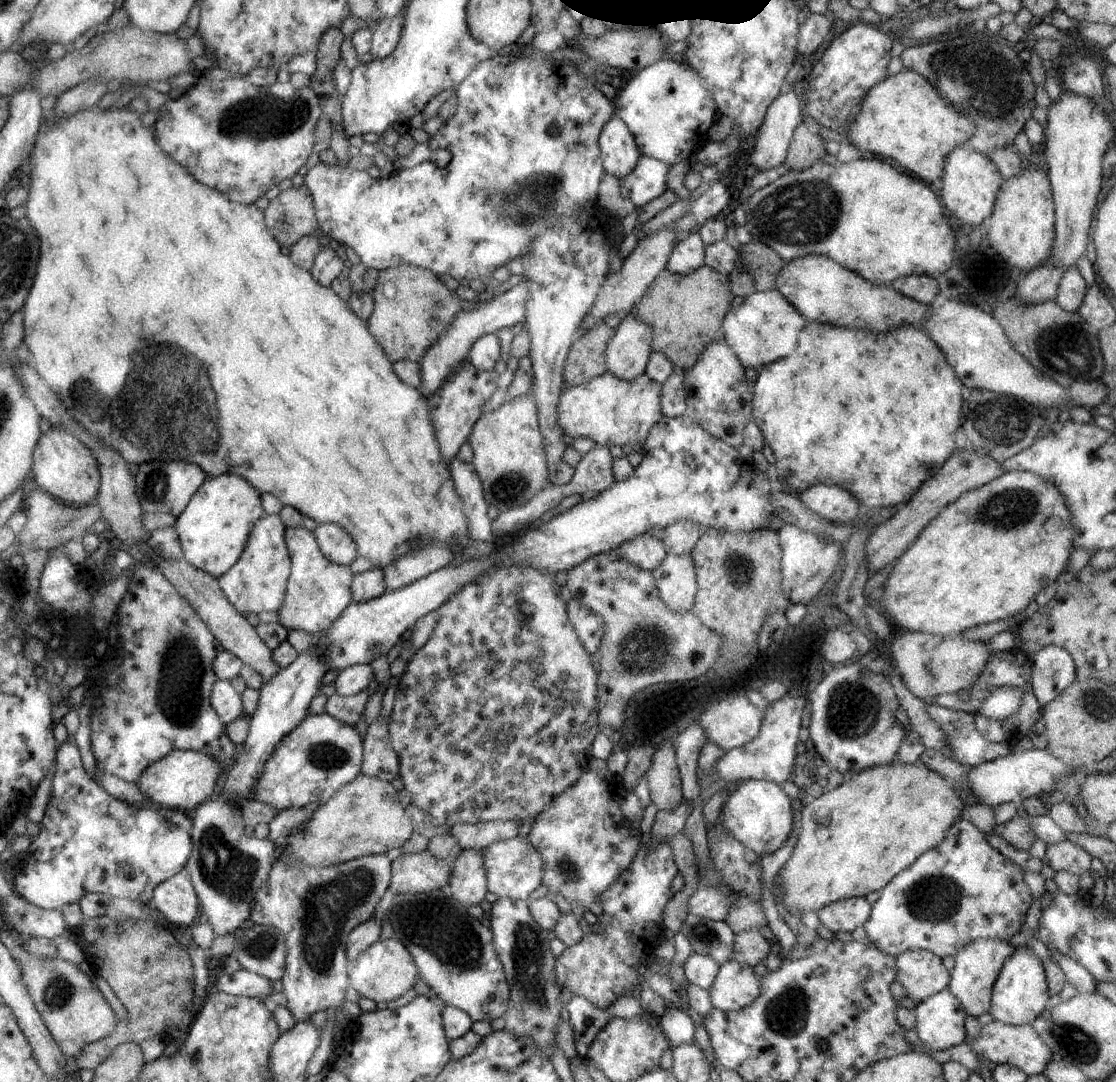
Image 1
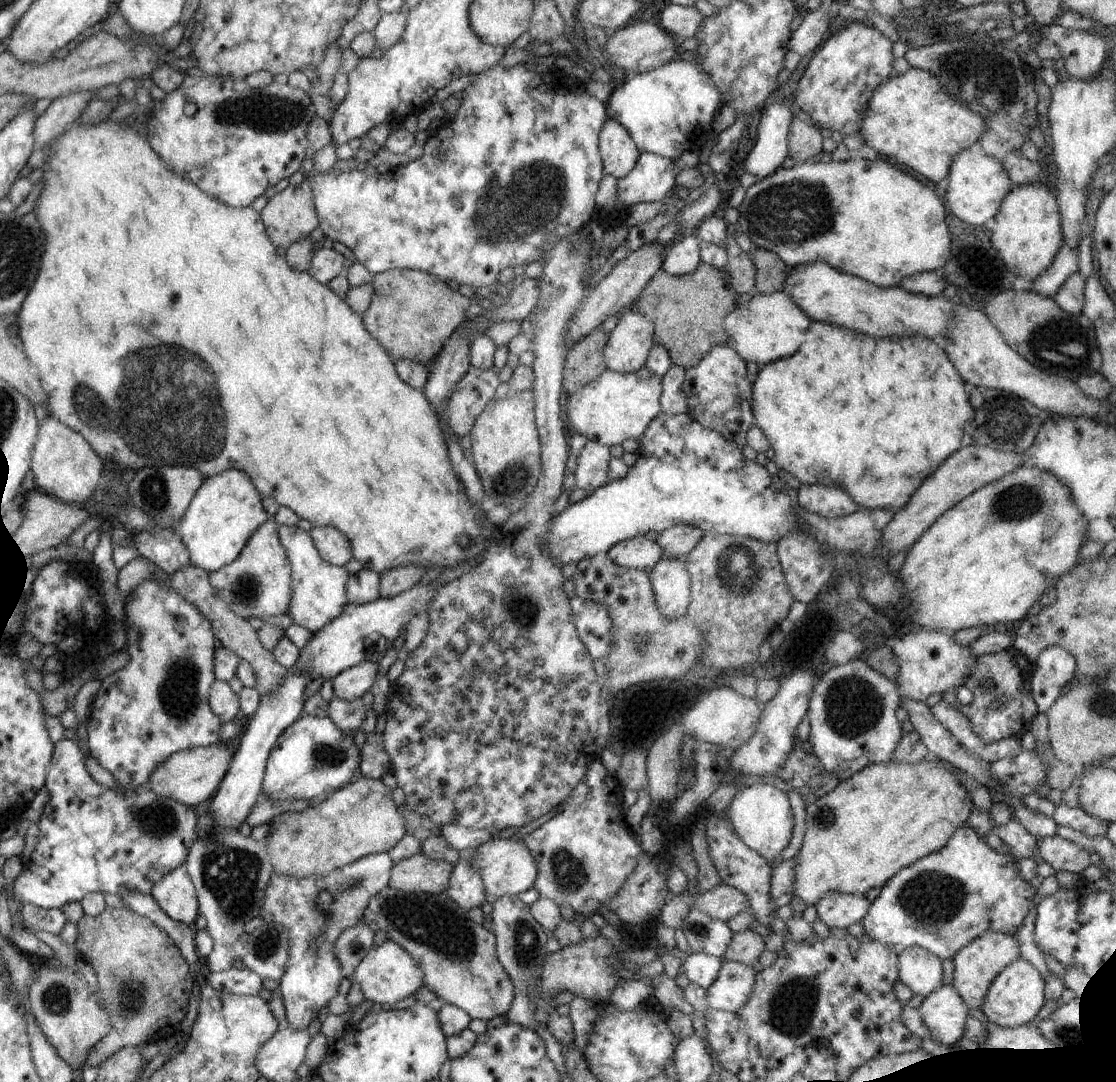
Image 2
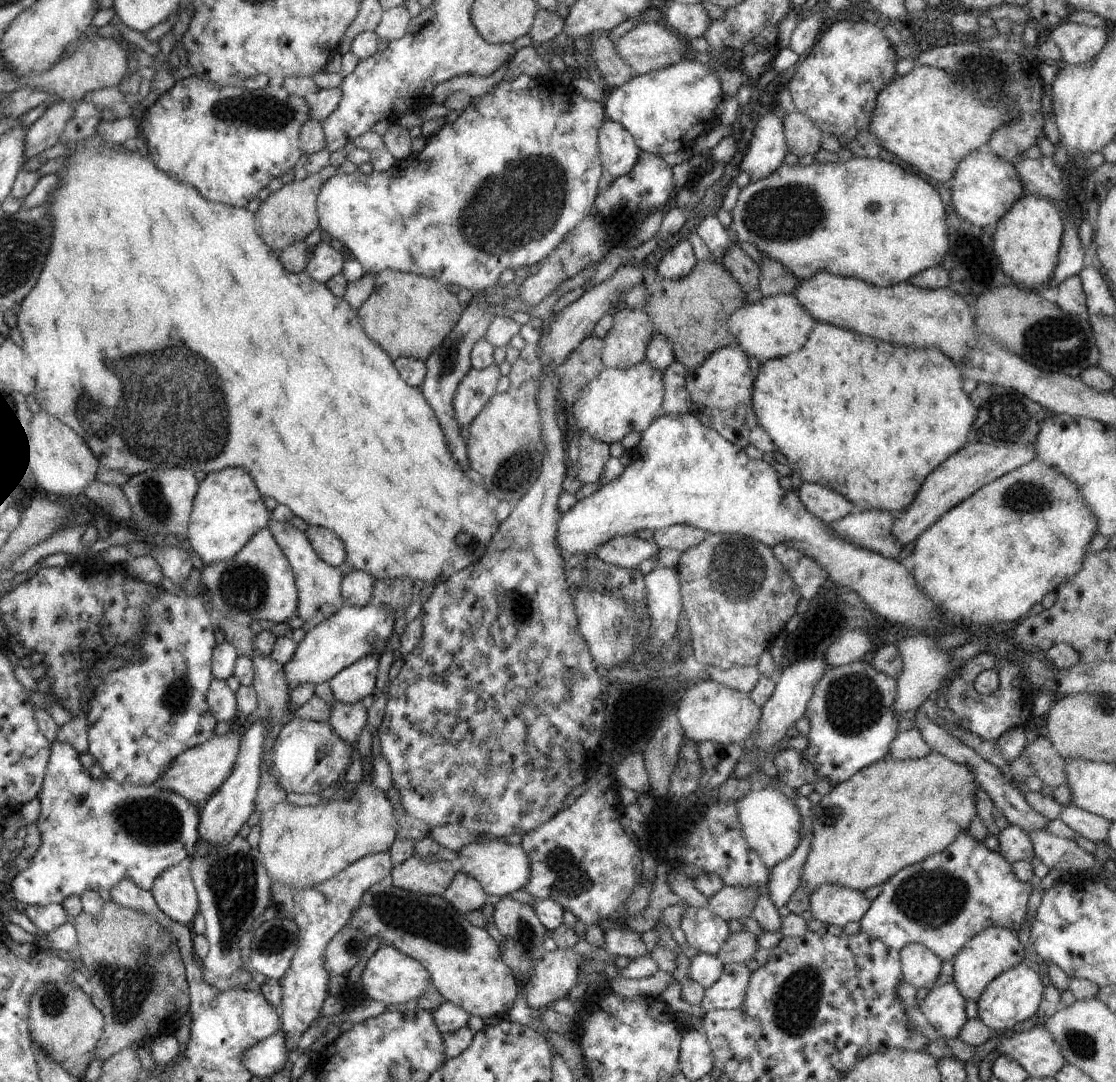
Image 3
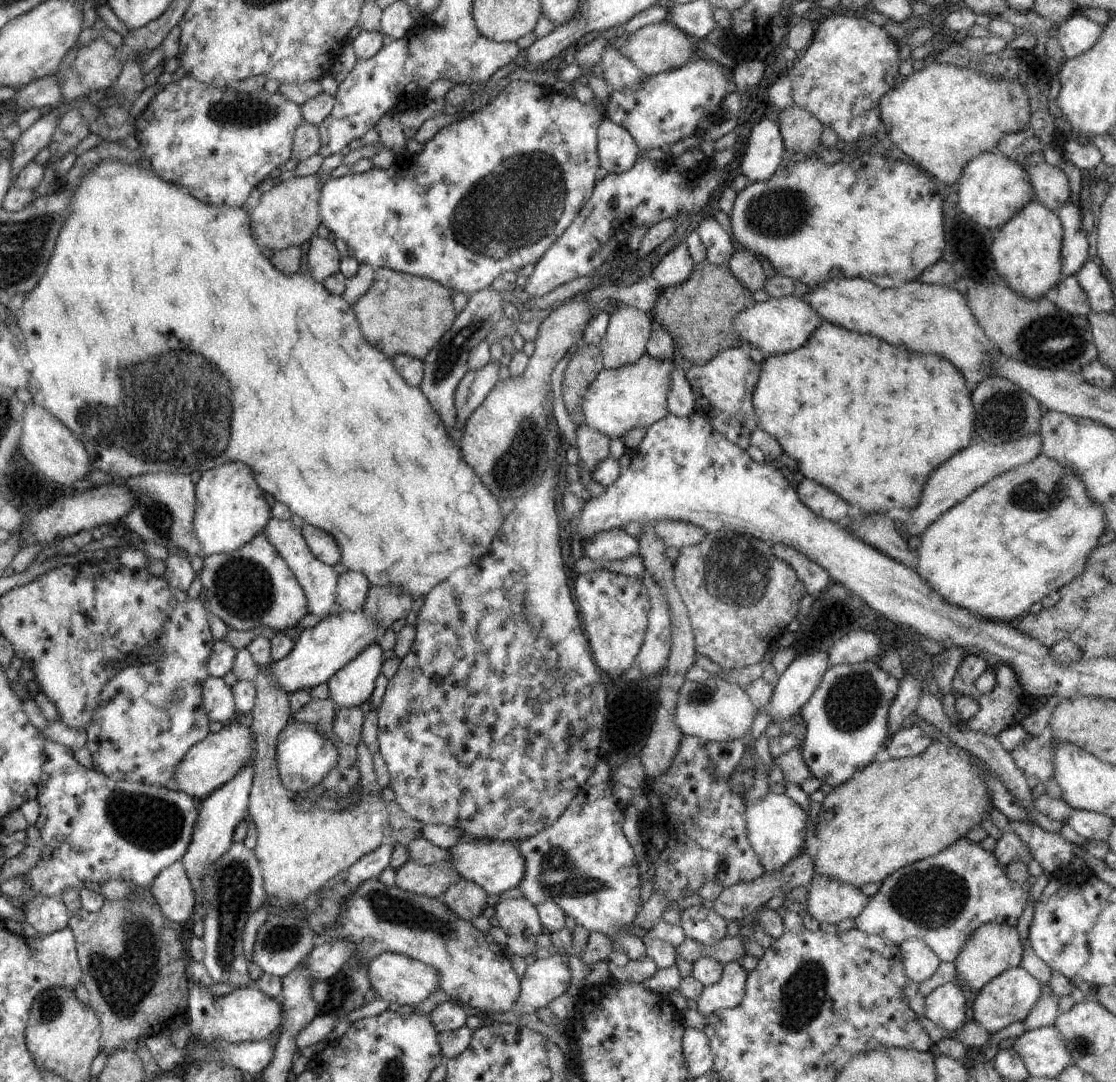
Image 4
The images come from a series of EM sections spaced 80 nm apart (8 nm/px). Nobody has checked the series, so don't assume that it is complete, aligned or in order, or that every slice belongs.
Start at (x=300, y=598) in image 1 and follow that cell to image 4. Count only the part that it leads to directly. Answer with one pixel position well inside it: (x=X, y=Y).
(x=320, y=581)

